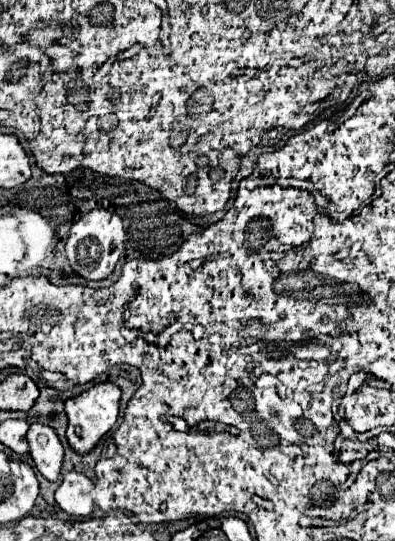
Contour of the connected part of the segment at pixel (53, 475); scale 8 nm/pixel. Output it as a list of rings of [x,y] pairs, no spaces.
[[[33,423],[29,429],[29,445],[31,445],[31,459],[35,467],[47,481],[57,481],[61,477],[63,465],[63,445],[55,433],[55,429]]]

